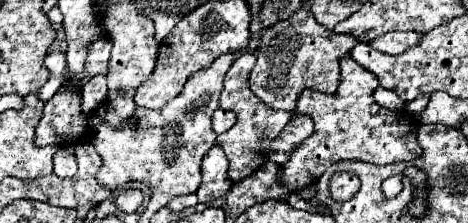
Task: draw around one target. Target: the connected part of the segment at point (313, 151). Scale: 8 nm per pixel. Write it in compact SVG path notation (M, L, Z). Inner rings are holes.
M350 55L340 61L342 83L336 95L305 89L296 101L294 115L308 115L314 121L314 133L296 149L292 157L280 167L280 183L292 193L316 183L320 175L332 163L340 159L358 159L376 165L388 165L398 161L412 161L422 155L422 147L416 139L418 119L406 111L386 109L374 101L374 91L378 89L378 79L374 73L356 65Z

